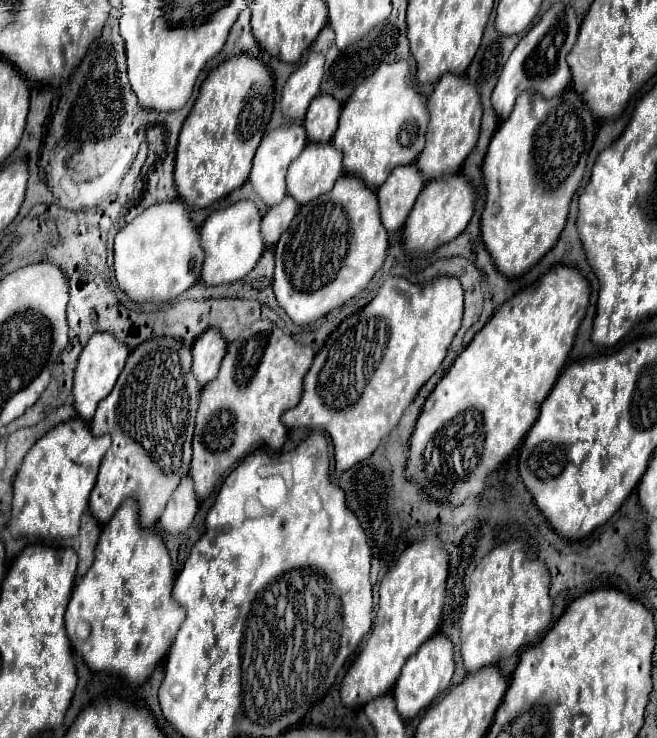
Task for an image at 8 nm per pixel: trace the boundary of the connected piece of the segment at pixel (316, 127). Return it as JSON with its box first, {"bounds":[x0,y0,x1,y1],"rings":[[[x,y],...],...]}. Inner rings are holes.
{"bounds":[304,95,342,143],"rings":[[[318,95],[316,99],[312,99],[304,119],[304,129],[308,131],[310,143],[328,143],[332,139],[338,127],[340,109],[342,103],[332,95]]]}

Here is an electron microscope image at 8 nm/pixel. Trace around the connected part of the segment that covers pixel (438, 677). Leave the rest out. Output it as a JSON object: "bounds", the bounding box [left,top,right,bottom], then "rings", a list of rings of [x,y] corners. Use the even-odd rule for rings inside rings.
{"bounds":[394,635,454,719],"rings":[[[444,635],[430,637],[418,649],[418,653],[404,663],[402,673],[394,685],[394,701],[396,701],[396,709],[400,711],[400,717],[412,719],[420,711],[424,711],[438,695],[442,695],[450,687],[452,675],[454,675],[454,647],[452,647],[452,643]]]}

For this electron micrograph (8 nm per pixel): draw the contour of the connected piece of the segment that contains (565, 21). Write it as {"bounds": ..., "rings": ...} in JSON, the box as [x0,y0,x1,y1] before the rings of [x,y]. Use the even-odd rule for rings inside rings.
{"bounds":[492,3,578,119],"rings":[[[564,3],[552,5],[516,45],[498,77],[498,83],[492,93],[492,107],[496,115],[500,115],[500,119],[506,119],[512,113],[514,101],[522,91],[536,91],[544,95],[544,99],[552,99],[552,95],[560,95],[560,91],[564,91],[564,87],[570,83],[570,67],[566,63],[566,55],[574,47],[576,37],[578,37],[576,11]]]}

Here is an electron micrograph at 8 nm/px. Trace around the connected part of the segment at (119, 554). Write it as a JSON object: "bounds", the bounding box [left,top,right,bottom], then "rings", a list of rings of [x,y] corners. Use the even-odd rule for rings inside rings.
{"bounds":[66,499,186,685],"rings":[[[126,499],[110,523],[104,525],[96,545],[96,559],[82,581],[74,587],[66,608],[66,633],[74,651],[82,653],[92,671],[112,671],[126,677],[128,685],[144,685],[154,673],[156,665],[166,657],[176,631],[186,619],[186,611],[172,599],[174,571],[168,549],[162,537],[138,525],[138,507],[134,499]]]}

